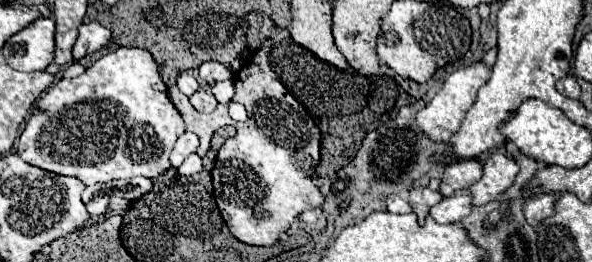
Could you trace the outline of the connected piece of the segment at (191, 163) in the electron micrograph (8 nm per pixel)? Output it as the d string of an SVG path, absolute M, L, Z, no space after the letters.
M192 154L192 156L188 156L188 158L184 160L184 164L178 168L178 174L180 174L180 176L192 176L192 174L196 174L196 172L200 172L200 170L202 170L202 160L200 160L198 154Z

